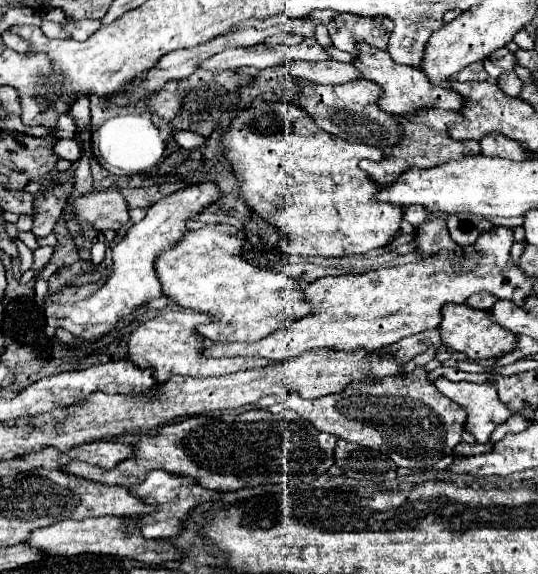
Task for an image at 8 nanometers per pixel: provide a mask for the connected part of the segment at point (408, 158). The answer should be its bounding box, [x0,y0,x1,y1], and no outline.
[361,109,481,185]

